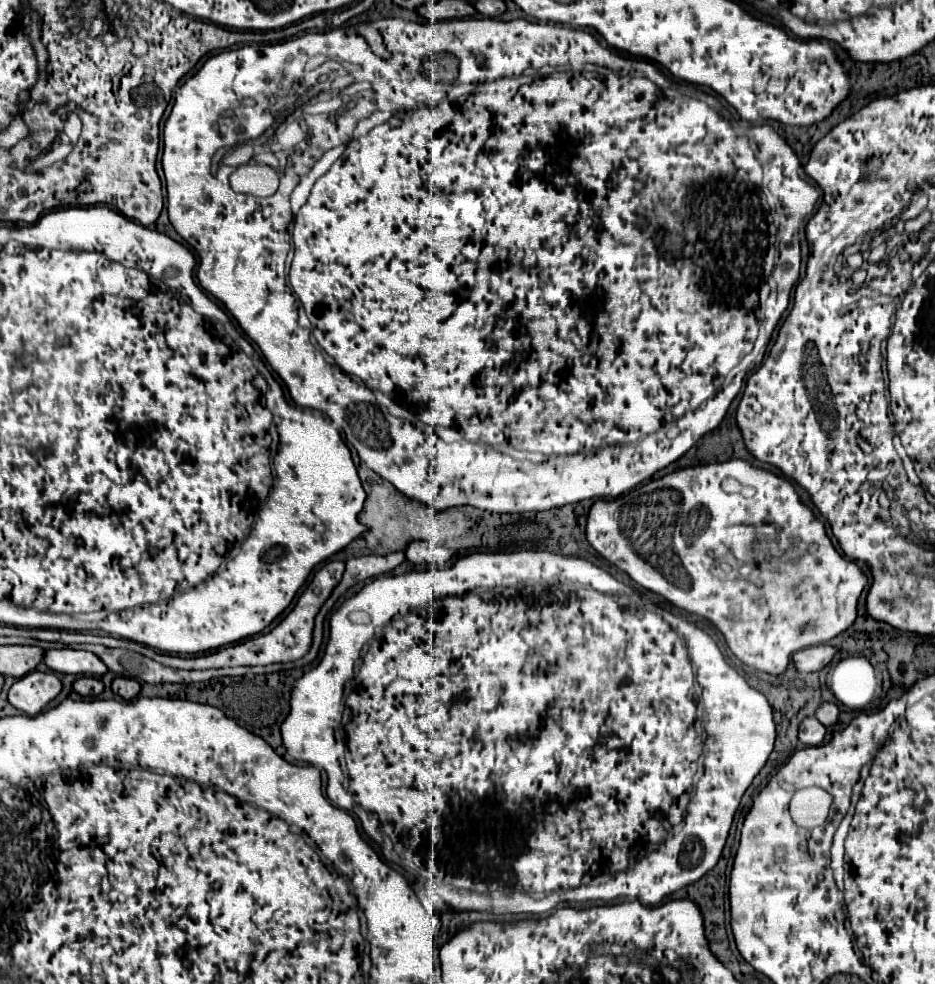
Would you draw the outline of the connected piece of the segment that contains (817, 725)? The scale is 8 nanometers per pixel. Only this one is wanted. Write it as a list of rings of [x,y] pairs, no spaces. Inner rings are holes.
[[[806,717],[800,723],[800,741],[804,745],[820,745],[824,739],[824,733],[826,733],[826,727],[820,721],[816,721],[816,717]]]

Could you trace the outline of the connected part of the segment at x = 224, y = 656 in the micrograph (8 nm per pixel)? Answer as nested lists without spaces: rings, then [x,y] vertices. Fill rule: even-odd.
[[[328,561],[324,567],[320,567],[312,581],[308,583],[308,589],[298,597],[296,607],[292,609],[292,613],[278,625],[274,627],[270,633],[246,639],[238,645],[230,645],[224,649],[218,649],[214,653],[208,655],[198,655],[198,657],[178,657],[178,655],[166,655],[166,653],[158,653],[150,647],[144,647],[140,643],[128,641],[128,639],[116,639],[116,637],[108,637],[108,635],[88,635],[88,633],[80,633],[80,643],[100,643],[106,647],[126,647],[132,649],[144,657],[152,657],[154,661],[160,661],[162,665],[174,667],[174,669],[212,669],[212,667],[238,667],[238,665],[270,665],[270,663],[286,663],[286,661],[296,661],[300,657],[306,655],[306,651],[310,649],[312,643],[312,627],[314,627],[314,617],[320,611],[322,603],[330,597],[332,589],[340,583],[344,573],[344,563],[342,561]]]

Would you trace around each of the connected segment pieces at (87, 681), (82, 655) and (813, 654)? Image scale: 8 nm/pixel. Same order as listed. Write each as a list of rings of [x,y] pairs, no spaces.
[[[80,677],[74,681],[74,691],[80,693],[82,697],[96,697],[104,689],[102,681],[96,677]]]
[[[68,647],[44,651],[44,663],[52,671],[70,673],[70,675],[104,675],[108,671],[94,653],[76,651]]]
[[[816,645],[816,647],[796,651],[792,661],[798,673],[814,673],[814,671],[820,671],[826,663],[830,663],[834,653],[836,651],[830,645]]]

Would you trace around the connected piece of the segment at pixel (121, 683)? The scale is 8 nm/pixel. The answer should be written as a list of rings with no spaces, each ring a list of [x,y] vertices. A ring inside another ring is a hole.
[[[116,677],[112,681],[112,691],[128,701],[140,693],[140,683],[136,679],[130,679],[130,677]]]

